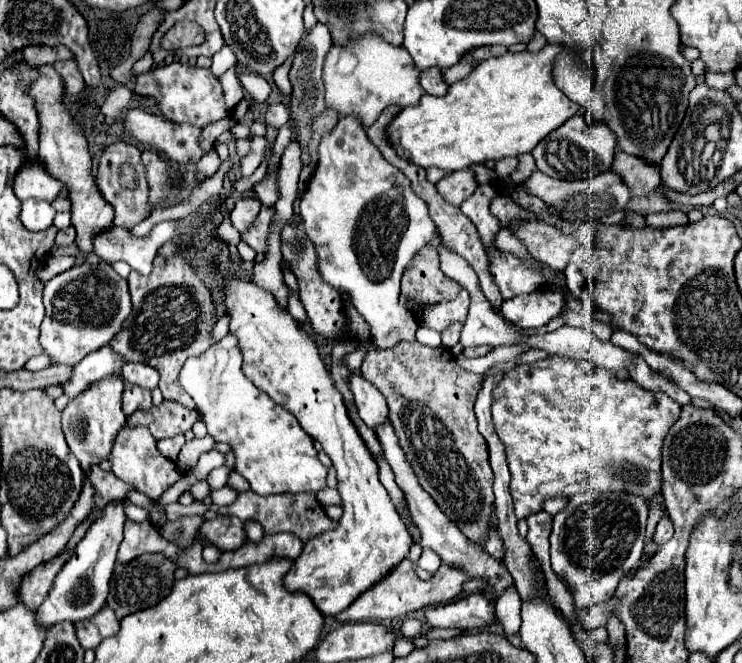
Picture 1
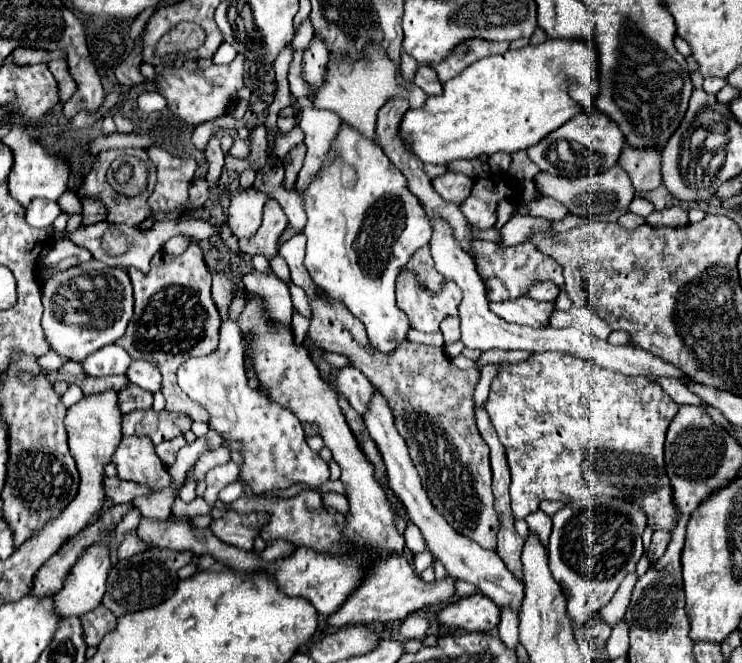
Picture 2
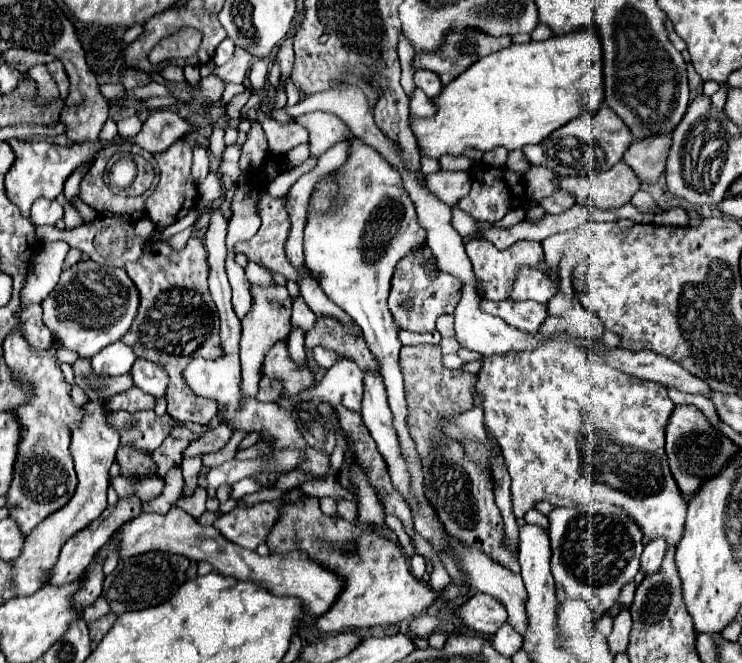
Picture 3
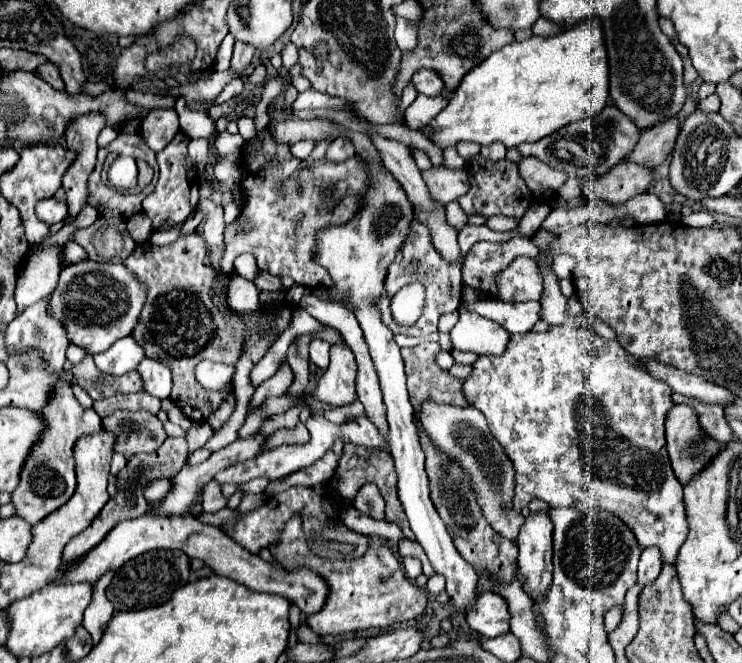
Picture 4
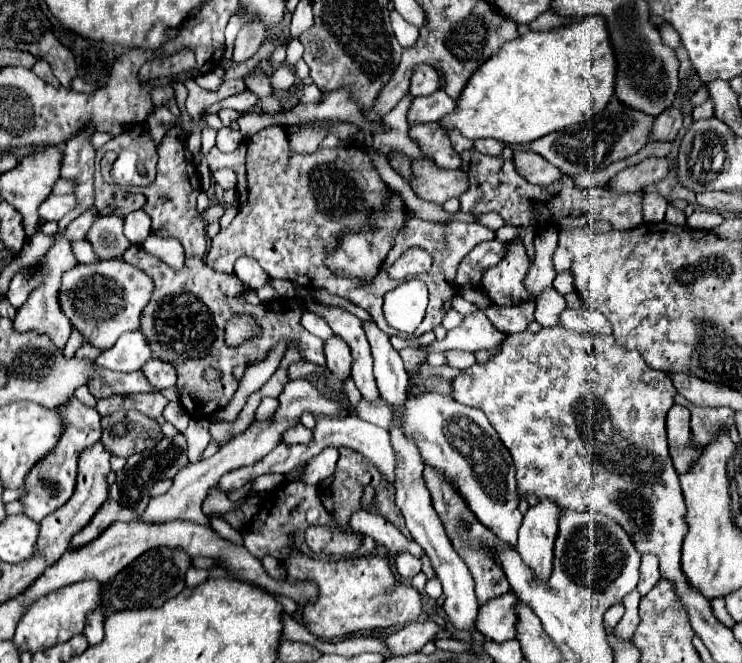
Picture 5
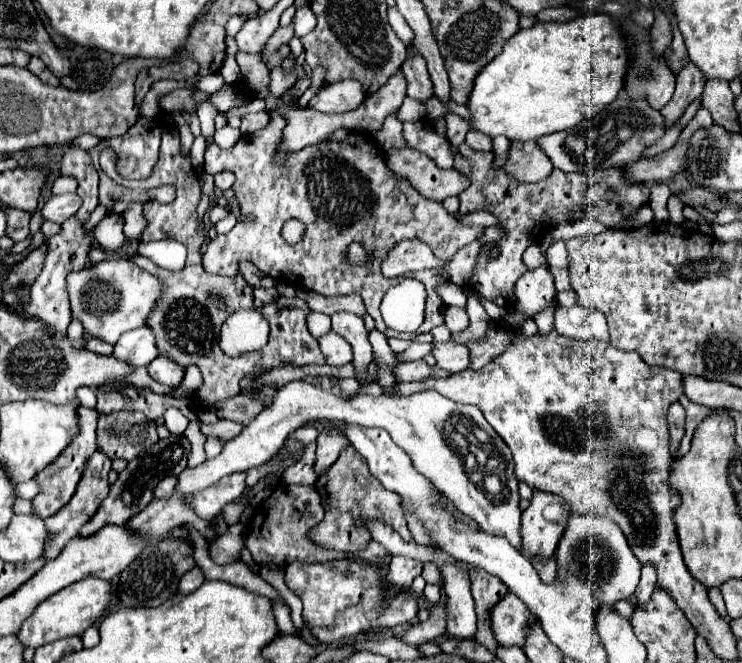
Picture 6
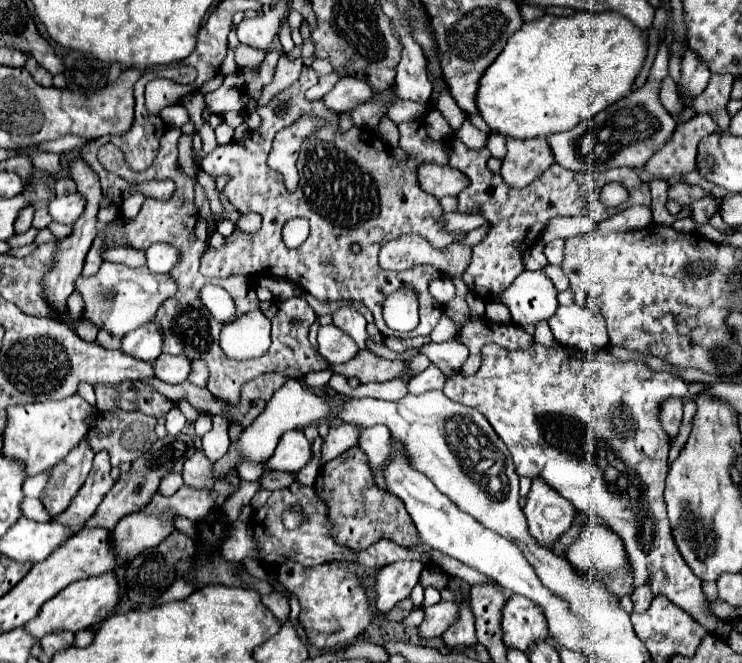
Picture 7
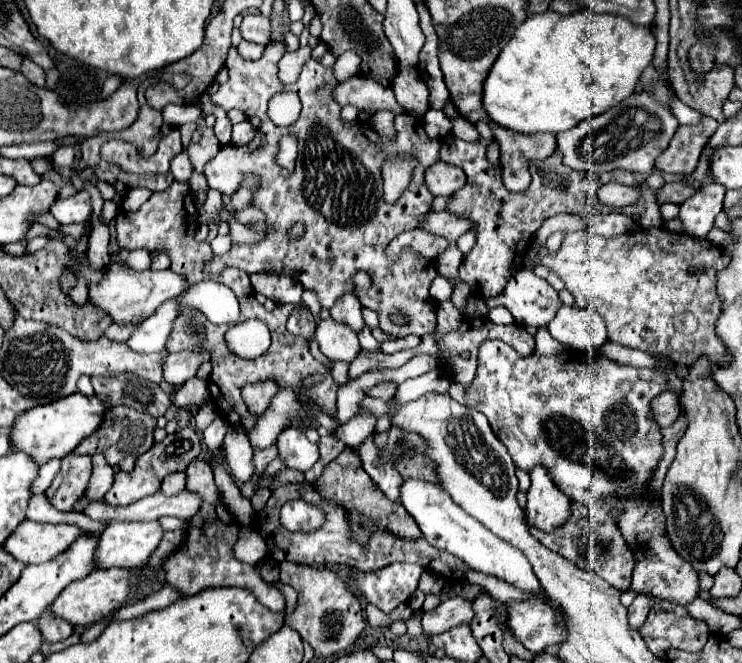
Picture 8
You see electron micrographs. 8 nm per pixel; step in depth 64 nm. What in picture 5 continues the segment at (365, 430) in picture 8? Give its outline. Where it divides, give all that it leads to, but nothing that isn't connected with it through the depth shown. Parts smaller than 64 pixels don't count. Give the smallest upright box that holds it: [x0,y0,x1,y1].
[302,446,338,484]

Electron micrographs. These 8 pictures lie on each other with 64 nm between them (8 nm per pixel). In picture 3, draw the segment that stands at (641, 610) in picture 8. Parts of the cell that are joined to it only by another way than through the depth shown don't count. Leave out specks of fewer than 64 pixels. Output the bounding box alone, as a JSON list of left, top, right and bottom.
[640,540,666,576]

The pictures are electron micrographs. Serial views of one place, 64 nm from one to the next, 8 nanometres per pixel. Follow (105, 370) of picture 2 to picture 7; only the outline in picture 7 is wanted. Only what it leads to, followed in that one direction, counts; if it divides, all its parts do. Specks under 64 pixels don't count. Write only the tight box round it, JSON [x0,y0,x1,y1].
[122,320,162,360]

